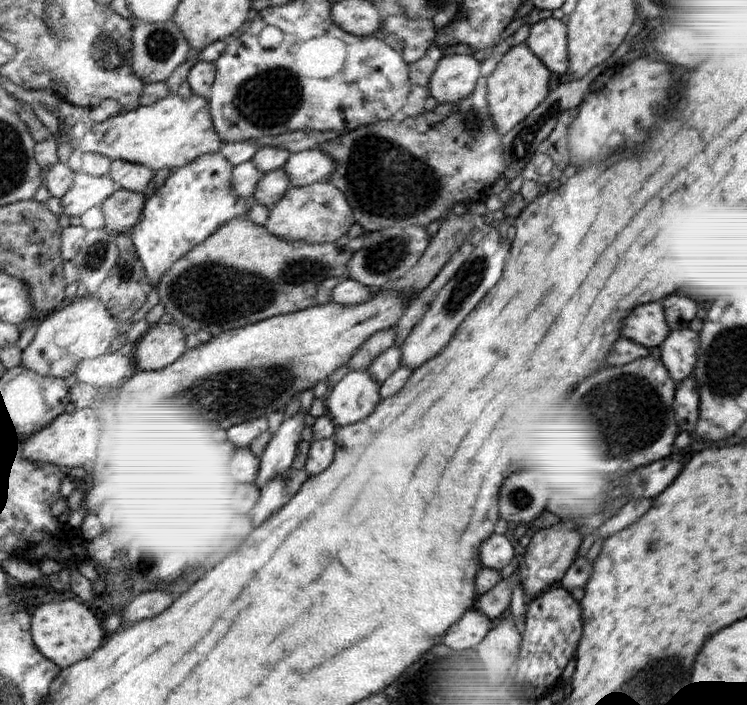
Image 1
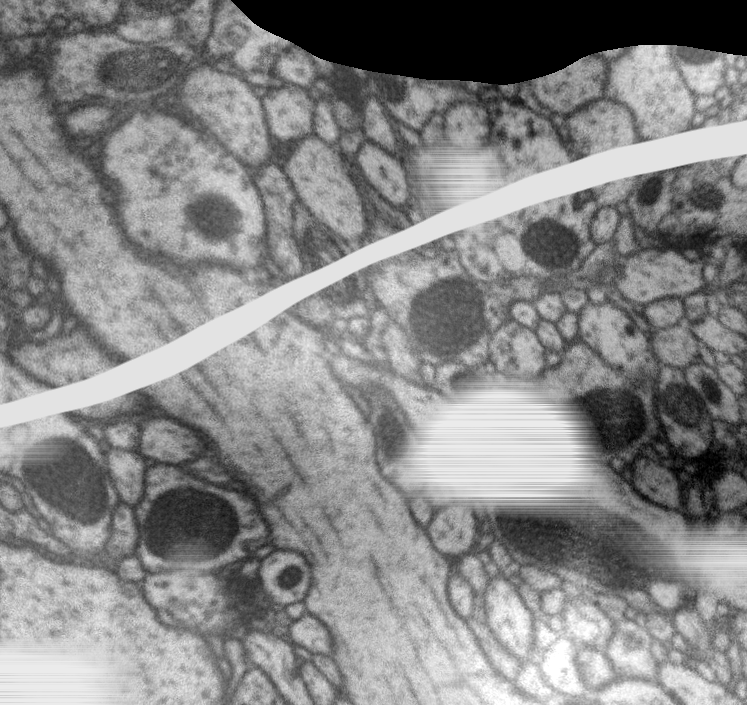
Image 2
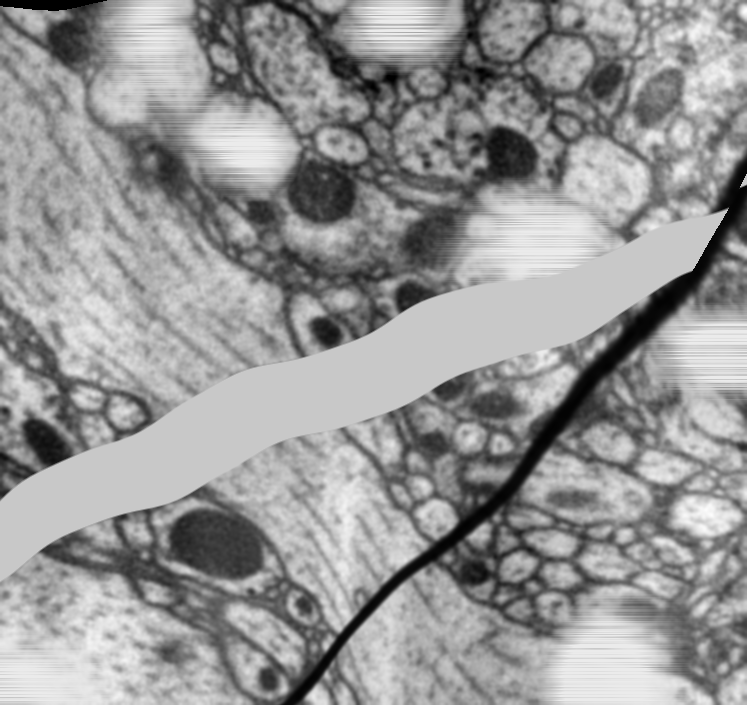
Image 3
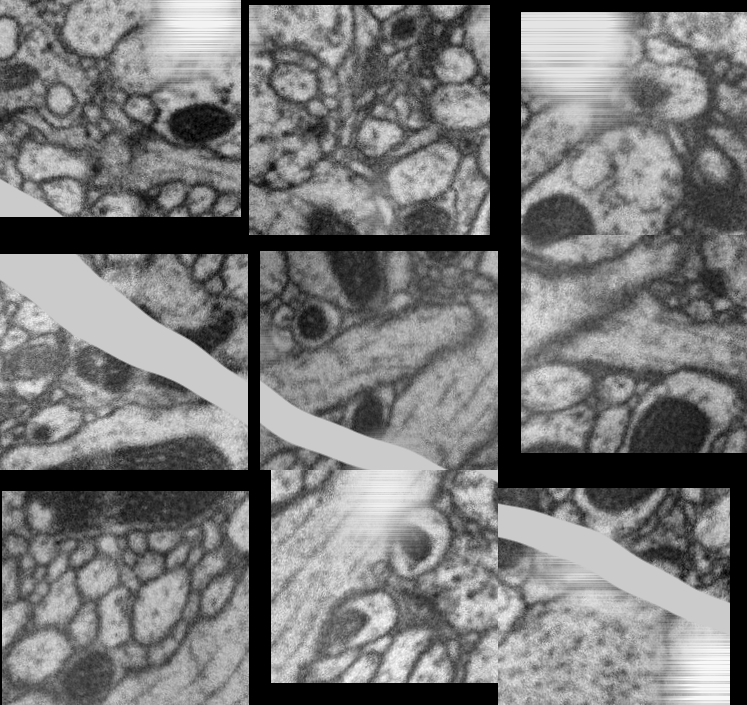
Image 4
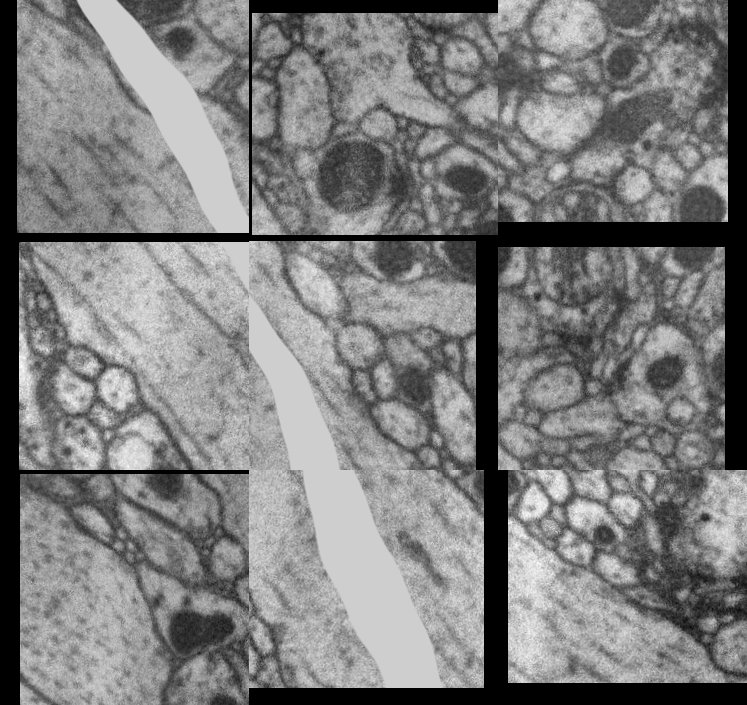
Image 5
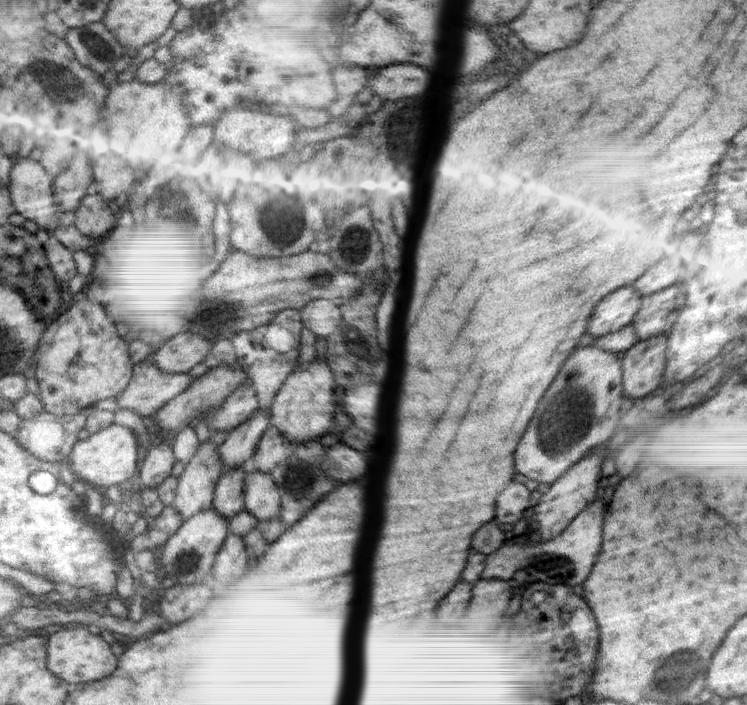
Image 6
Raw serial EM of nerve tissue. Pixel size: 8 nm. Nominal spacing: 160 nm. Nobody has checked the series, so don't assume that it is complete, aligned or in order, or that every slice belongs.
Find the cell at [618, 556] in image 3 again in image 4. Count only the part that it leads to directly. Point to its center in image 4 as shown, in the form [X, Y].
[64, 599]

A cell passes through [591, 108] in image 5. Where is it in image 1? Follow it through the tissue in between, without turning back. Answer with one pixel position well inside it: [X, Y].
[171, 133]

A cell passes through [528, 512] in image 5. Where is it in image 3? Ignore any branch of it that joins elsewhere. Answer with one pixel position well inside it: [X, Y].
[516, 567]

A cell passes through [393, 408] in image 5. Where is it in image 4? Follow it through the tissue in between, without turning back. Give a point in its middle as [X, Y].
[278, 476]

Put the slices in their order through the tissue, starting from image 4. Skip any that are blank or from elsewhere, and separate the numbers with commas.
4, 2, 1, 3, 6, 5

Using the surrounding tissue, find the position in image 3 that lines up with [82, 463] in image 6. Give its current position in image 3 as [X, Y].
[721, 515]

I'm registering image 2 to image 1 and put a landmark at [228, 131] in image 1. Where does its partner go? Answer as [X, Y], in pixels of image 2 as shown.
[574, 271]

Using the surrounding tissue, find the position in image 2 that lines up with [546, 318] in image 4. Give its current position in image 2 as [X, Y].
[218, 381]

